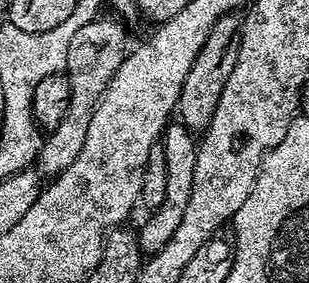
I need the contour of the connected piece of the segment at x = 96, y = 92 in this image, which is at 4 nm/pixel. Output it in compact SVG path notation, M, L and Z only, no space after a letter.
M101 16L94 19L90 24L86 24L86 28L78 28L78 32L74 32L70 39L66 67L70 80L70 109L66 116L62 116L62 124L58 124L58 128L51 130L45 137L44 146L40 149L38 166L45 175L58 175L70 168L70 164L74 164L78 152L82 152L86 131L90 129L90 116L94 116L114 72L118 72L122 60L126 57L130 43L128 34L124 31L125 23L119 17L111 17Z

